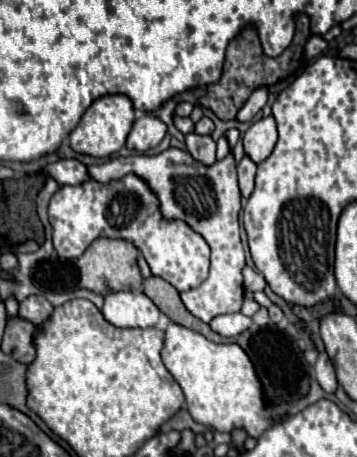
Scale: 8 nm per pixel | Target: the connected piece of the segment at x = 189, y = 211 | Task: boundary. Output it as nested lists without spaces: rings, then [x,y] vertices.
[[[169,147],[167,151],[151,157],[147,155],[115,157],[103,165],[87,167],[87,173],[91,179],[99,183],[121,179],[127,173],[139,175],[141,179],[149,181],[157,197],[161,197],[161,211],[165,213],[165,217],[181,217],[185,223],[189,223],[193,229],[197,229],[197,233],[205,237],[205,241],[211,247],[209,277],[197,289],[181,293],[181,301],[191,315],[195,315],[203,323],[209,323],[217,315],[241,311],[241,303],[243,303],[241,269],[245,267],[245,253],[239,237],[241,193],[237,185],[235,161],[231,153],[223,161],[215,161],[215,165],[205,167],[199,161],[193,161],[189,153]]]

